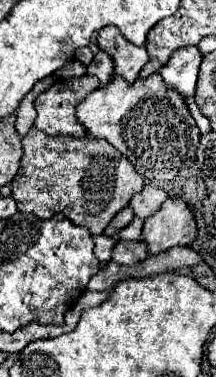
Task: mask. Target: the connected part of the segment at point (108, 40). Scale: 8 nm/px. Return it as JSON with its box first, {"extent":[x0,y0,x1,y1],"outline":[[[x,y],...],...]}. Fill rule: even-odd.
{"extent":[97,26,147,82],"outline":[[[115,26],[101,28],[97,42],[101,50],[111,54],[115,62],[115,76],[123,76],[127,82],[133,82],[139,76],[139,70],[147,62],[145,46],[129,44],[127,38]]]}

